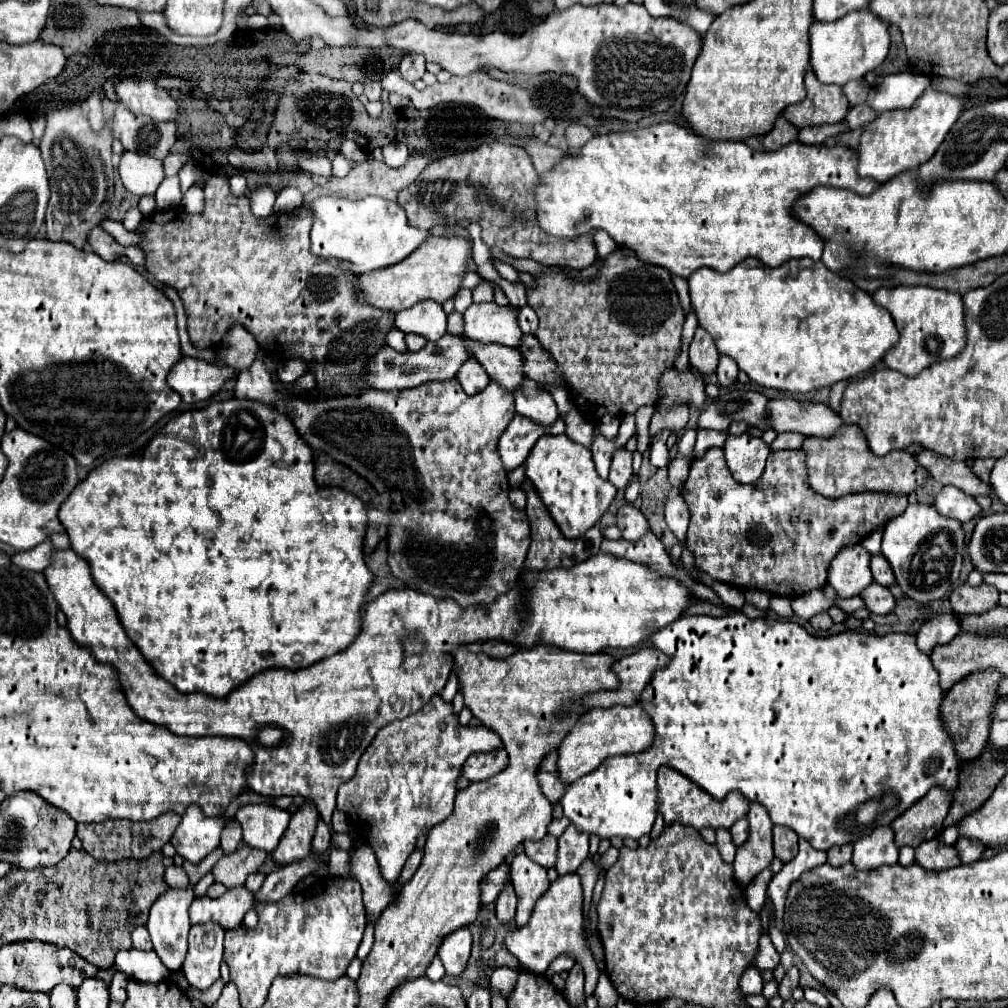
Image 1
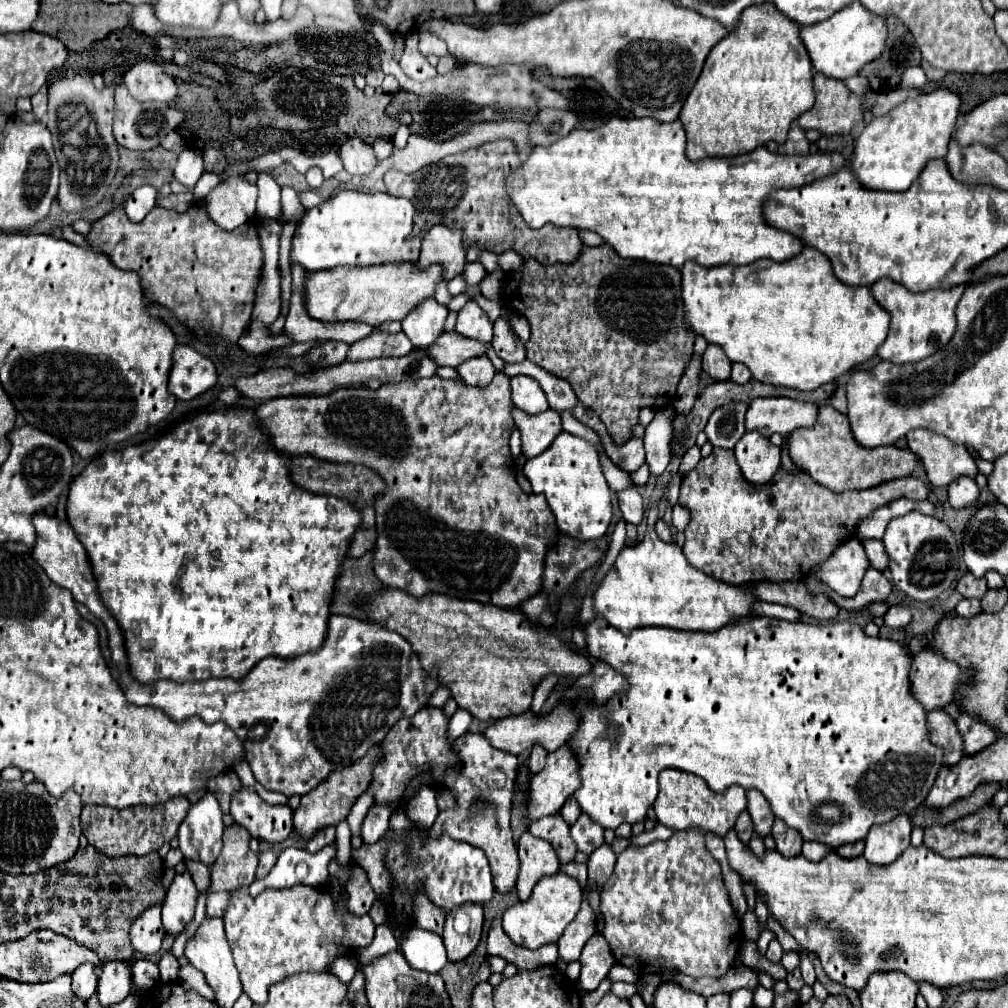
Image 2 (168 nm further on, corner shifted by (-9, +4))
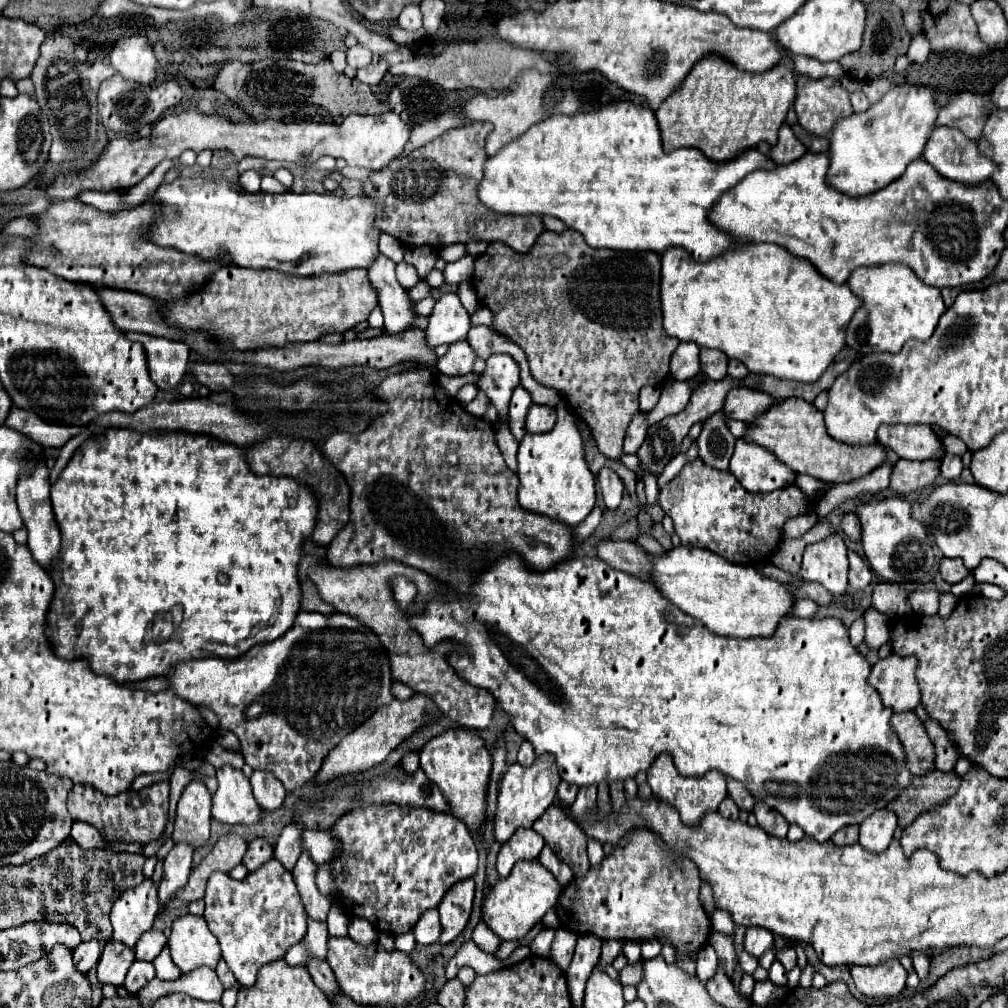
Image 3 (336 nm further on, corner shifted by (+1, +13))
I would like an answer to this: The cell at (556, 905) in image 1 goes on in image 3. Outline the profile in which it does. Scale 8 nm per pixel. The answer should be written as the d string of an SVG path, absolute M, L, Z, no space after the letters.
M538 860L518 862L508 878L500 878L496 886L492 886L490 896L486 898L482 908L482 920L502 940L520 940L540 922L540 918L550 908L558 904L560 894L562 886L554 878L554 874L548 868L544 868Z

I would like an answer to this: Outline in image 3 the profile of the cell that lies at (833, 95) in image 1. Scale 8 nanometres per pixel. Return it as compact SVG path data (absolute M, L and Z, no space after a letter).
M798 76L798 92L796 92L796 102L794 110L798 116L798 122L802 128L808 132L814 132L818 136L828 136L834 128L834 124L846 116L852 114L852 104L848 98L848 90L834 78L810 78L810 76Z

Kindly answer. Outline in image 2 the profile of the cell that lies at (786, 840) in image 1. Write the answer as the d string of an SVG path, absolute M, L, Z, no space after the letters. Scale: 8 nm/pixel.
M774 819L772 825L772 837L776 841L776 849L784 855L784 857L792 857L798 855L802 851L802 837L796 829L790 829L784 821Z

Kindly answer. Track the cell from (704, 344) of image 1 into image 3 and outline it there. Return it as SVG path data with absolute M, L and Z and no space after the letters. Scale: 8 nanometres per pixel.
M700 348L700 364L702 364L702 372L706 378L722 380L726 376L728 356L712 348Z

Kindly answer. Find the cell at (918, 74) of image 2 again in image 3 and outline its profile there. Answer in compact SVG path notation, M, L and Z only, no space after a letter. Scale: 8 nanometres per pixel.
M920 34L920 36L916 36L916 38L912 40L912 44L910 44L908 52L906 52L906 58L908 58L910 62L918 62L918 64L922 64L922 62L928 58L928 54L930 54L930 48L928 48L924 36Z

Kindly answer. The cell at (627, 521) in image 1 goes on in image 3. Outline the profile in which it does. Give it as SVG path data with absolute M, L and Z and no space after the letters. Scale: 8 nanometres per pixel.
M602 468L598 472L598 482L600 482L600 488L602 488L602 496L604 496L604 504L608 510L616 510L622 502L622 496L624 496L624 482L622 478L612 470L612 468Z

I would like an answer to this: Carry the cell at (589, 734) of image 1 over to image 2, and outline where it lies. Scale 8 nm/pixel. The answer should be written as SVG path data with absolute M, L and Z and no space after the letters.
M564 745L548 755L546 767L540 773L530 777L530 799L526 805L528 823L544 815L556 815L578 787L578 761Z

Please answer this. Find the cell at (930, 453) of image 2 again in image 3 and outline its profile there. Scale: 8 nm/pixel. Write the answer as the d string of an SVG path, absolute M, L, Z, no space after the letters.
M912 424L912 426L882 426L878 428L878 442L894 450L900 458L906 460L932 460L944 456L944 444L930 426Z

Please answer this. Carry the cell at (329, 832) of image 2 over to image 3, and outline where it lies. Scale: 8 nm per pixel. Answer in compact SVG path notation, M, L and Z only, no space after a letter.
M288 824L284 826L276 846L274 846L274 858L278 858L286 870L292 870L298 856L302 854L302 832L306 828L302 824Z

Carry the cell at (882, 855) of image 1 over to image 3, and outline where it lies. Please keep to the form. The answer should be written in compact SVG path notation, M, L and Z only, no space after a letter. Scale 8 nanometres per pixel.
M886 808L874 812L860 824L860 846L868 852L884 852L898 828L898 816Z

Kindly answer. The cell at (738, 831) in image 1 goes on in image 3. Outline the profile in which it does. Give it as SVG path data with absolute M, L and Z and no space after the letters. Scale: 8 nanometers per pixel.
M726 798L722 804L720 804L720 808L718 808L718 812L724 816L724 818L730 818L730 820L738 820L738 806L734 804L734 800L730 800L730 798Z

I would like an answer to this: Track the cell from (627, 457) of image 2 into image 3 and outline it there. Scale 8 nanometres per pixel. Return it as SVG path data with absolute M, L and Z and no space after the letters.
M638 412L638 416L634 416L634 420L630 422L628 430L626 430L626 438L624 438L624 454L636 454L638 448L644 442L648 424L644 420L644 412Z

